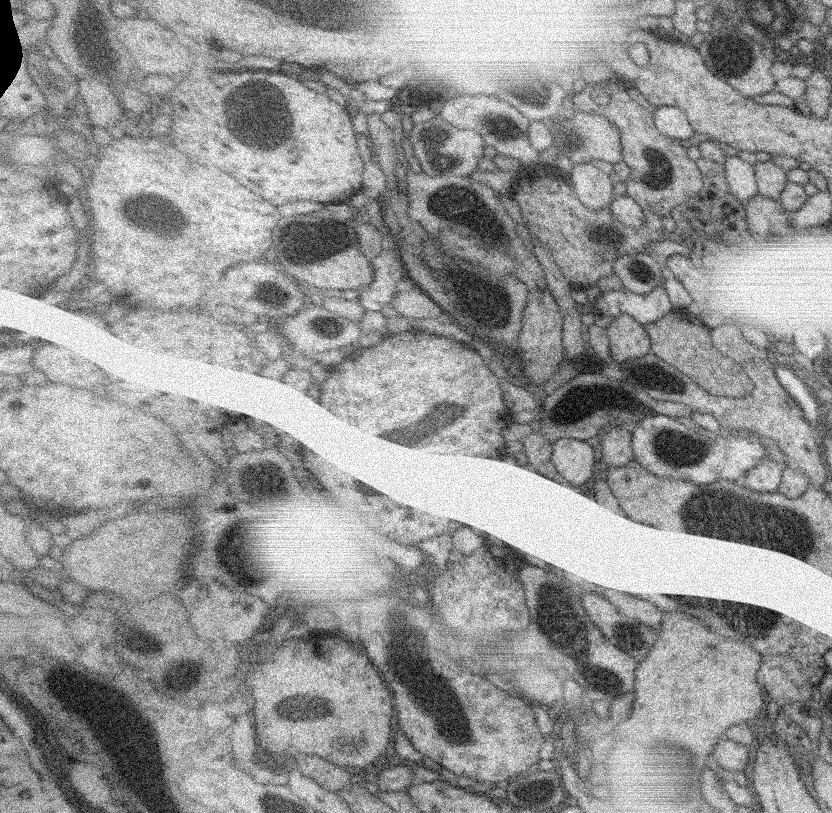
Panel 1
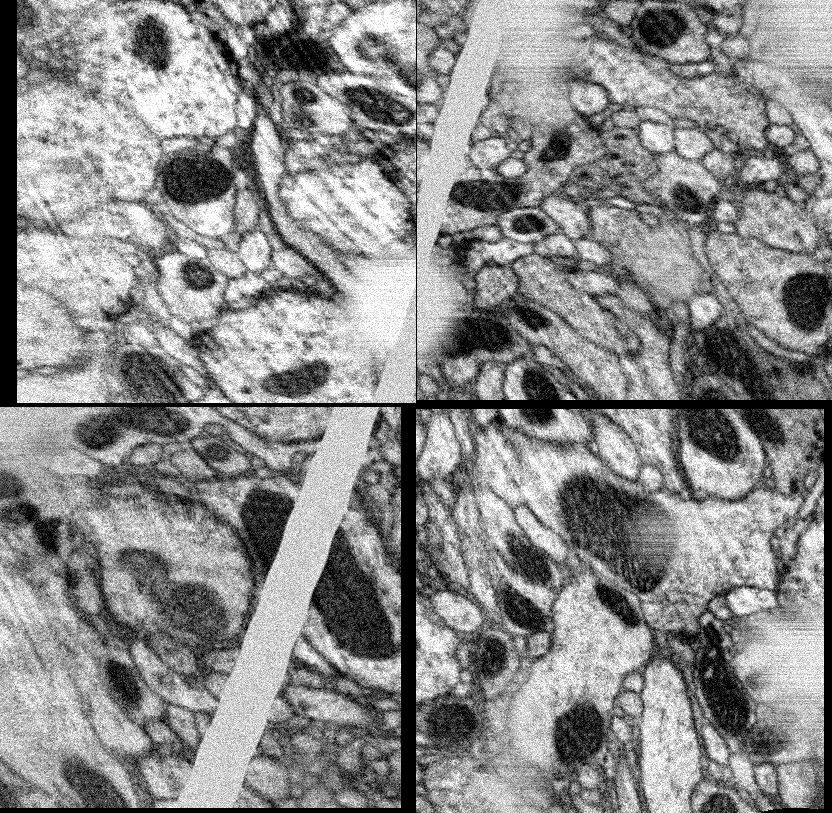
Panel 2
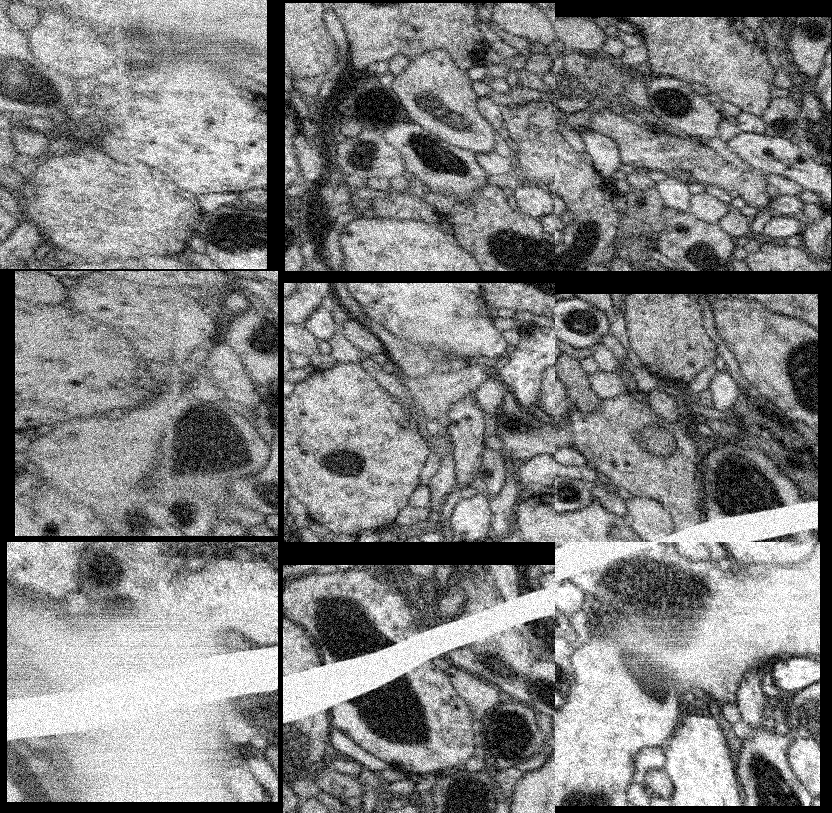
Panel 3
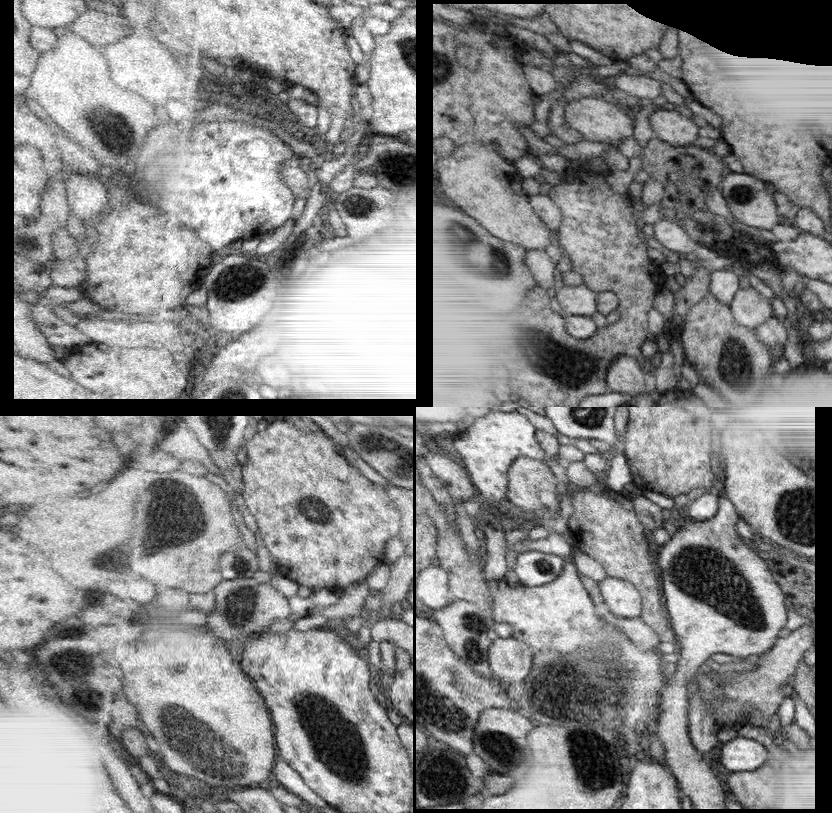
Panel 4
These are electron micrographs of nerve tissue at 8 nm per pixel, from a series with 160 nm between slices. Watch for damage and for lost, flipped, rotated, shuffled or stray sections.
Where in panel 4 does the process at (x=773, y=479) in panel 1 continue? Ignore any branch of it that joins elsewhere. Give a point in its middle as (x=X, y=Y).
(x=625, y=600)

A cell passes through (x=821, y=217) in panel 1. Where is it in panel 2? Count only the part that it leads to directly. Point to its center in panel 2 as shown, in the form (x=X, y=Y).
(x=757, y=170)

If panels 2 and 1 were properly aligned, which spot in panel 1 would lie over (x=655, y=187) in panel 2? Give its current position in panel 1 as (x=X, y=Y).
(x=743, y=223)

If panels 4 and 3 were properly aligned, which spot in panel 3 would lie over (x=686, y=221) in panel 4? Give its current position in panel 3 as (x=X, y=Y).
(x=617, y=131)

